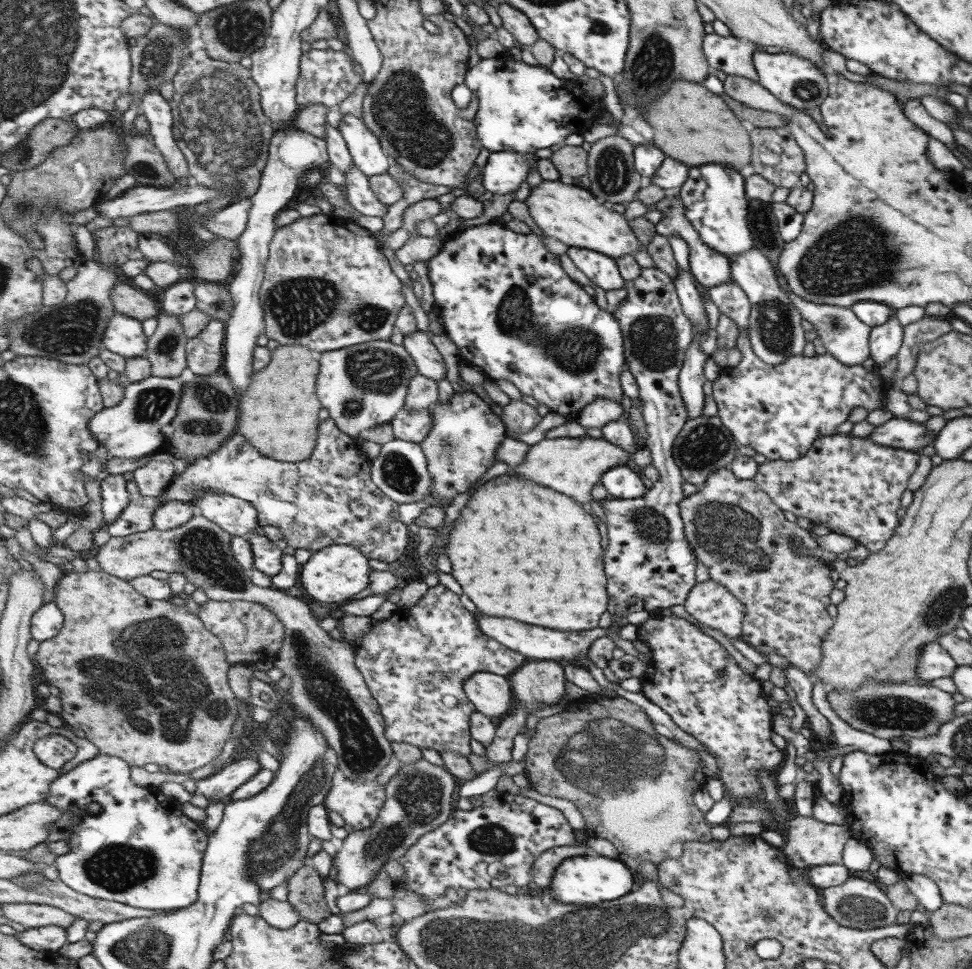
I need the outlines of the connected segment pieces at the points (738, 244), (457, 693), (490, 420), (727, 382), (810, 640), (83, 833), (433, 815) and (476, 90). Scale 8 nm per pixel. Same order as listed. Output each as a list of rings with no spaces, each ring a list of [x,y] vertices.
[[[713,163],[688,167],[687,178],[676,193],[684,208],[683,216],[697,232],[699,242],[711,248],[711,252],[731,258],[753,248],[747,229],[748,200],[744,193],[744,179],[735,169]]]
[[[438,583],[434,587],[431,587],[426,594],[419,599],[414,605],[403,608],[399,607],[396,611],[384,621],[374,623],[374,627],[362,638],[362,644],[355,646],[356,651],[356,665],[363,673],[364,679],[368,682],[369,690],[372,690],[373,697],[379,702],[379,710],[383,714],[383,720],[385,720],[387,738],[389,742],[393,743],[407,743],[415,746],[416,748],[430,748],[434,749],[440,754],[443,754],[444,750],[451,749],[452,751],[461,753],[461,756],[469,756],[471,754],[471,716],[477,712],[475,704],[470,703],[470,700],[465,698],[464,682],[469,680],[471,676],[478,672],[490,672],[499,675],[511,676],[515,673],[525,662],[527,658],[524,654],[501,644],[498,640],[491,638],[488,634],[485,634],[475,621],[475,618],[459,600],[459,594],[455,594],[453,590],[449,590],[447,586]]]
[[[473,391],[454,392],[449,400],[444,401],[444,404],[437,402],[431,409],[434,425],[432,431],[429,431],[428,437],[420,443],[428,456],[428,468],[434,478],[430,494],[439,501],[447,499],[452,503],[459,494],[463,494],[463,492],[471,490],[475,484],[479,484],[479,480],[485,478],[485,474],[491,470],[491,466],[498,462],[498,450],[508,437],[506,424],[503,418],[495,415],[495,412],[491,410],[491,405],[487,404],[483,398],[479,398]]]
[[[748,326],[738,331],[735,349],[741,354],[737,367],[723,370],[712,380],[712,393],[709,401],[716,404],[717,416],[723,426],[731,433],[736,443],[749,446],[757,454],[763,454],[767,461],[797,460],[805,454],[812,442],[820,436],[836,434],[835,428],[847,420],[854,408],[867,410],[885,407],[887,386],[880,383],[878,372],[865,371],[861,365],[843,365],[828,353],[811,356],[791,356],[785,362],[771,366],[755,357],[748,339]]]
[[[721,467],[707,475],[697,492],[678,503],[682,529],[696,560],[707,567],[709,578],[725,586],[744,606],[740,636],[751,648],[764,655],[783,656],[789,664],[811,678],[812,670],[821,662],[821,641],[828,633],[832,620],[827,613],[829,592],[834,582],[829,577],[831,564],[813,556],[798,555],[789,546],[789,536],[797,536],[803,547],[815,550],[818,544],[795,522],[783,517],[782,510],[764,494],[753,479],[739,479],[729,467]]]
[[[100,754],[97,758],[83,762],[52,783],[46,801],[65,814],[75,814],[87,808],[91,802],[101,806],[98,813],[83,815],[81,822],[74,826],[69,838],[71,851],[54,858],[59,878],[73,890],[93,898],[122,902],[147,910],[177,911],[198,901],[203,861],[209,845],[204,824],[187,818],[180,802],[164,792],[133,782],[131,766],[123,758]]]
[[[421,758],[412,764],[400,766],[399,772],[386,786],[387,798],[371,828],[353,831],[333,858],[339,882],[356,893],[375,878],[387,861],[404,856],[420,839],[437,830],[453,814],[453,794],[457,788],[455,776],[445,767],[435,766]]]
[[[484,58],[477,66],[468,69],[465,82],[479,100],[479,110],[476,116],[477,132],[480,134],[480,143],[491,153],[497,151],[535,152],[539,148],[549,148],[553,144],[563,144],[570,134],[583,134],[590,124],[602,112],[602,103],[599,97],[579,92],[571,92],[567,81],[555,78],[549,72],[549,66],[529,65],[523,61],[510,58]]]

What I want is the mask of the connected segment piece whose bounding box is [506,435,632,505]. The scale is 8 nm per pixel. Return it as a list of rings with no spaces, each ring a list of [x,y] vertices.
[[[585,435],[579,438],[543,439],[530,448],[526,462],[509,467],[506,474],[513,473],[524,479],[541,483],[558,494],[567,495],[568,498],[587,505],[592,499],[591,487],[597,484],[599,478],[614,466],[625,465],[631,456],[626,450],[620,449],[603,437],[592,438]]]

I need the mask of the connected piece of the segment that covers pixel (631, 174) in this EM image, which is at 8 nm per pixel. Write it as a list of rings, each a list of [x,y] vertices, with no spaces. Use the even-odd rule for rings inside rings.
[[[620,136],[603,137],[591,143],[586,156],[586,174],[589,178],[587,190],[607,204],[627,204],[634,200],[635,193],[644,185],[644,180],[635,170],[632,157],[634,145]]]

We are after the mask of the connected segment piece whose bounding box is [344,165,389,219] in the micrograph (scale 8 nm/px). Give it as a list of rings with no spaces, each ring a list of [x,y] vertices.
[[[353,165],[345,174],[345,195],[353,208],[364,216],[387,216],[389,206],[383,204],[370,187],[370,176],[367,176],[357,165]]]

